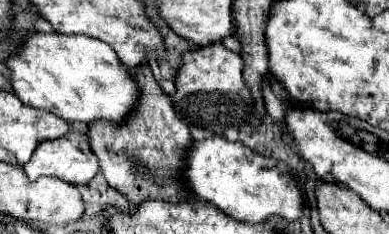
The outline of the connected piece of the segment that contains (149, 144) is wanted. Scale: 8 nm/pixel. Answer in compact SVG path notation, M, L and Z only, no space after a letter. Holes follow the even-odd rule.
M149 65L133 69L131 77L133 81L137 81L137 87L141 89L137 109L133 109L133 115L129 115L129 121L125 121L125 125L109 125L107 121L93 121L93 125L87 125L89 145L93 153L99 157L101 171L105 173L109 185L121 189L131 203L139 205L149 197L165 201L185 201L189 191L181 181L181 161L185 161L185 153L191 143L189 129L175 115L169 95L157 85ZM133 161L149 165L151 171L147 175L133 175Z

